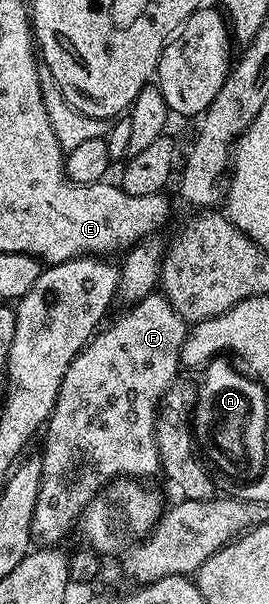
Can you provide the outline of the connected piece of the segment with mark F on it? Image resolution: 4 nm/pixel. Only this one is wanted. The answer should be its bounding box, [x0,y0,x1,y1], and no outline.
[30,292,187,548]

